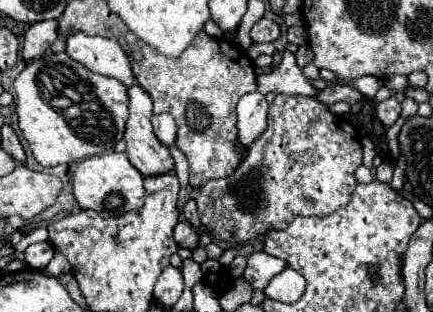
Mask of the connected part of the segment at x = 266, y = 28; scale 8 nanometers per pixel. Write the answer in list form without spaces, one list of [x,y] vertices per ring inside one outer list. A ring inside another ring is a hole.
[[[263,18],[261,22],[257,22],[253,28],[251,28],[251,40],[257,44],[261,42],[275,42],[279,38],[279,26],[273,22],[273,20],[267,20]]]

